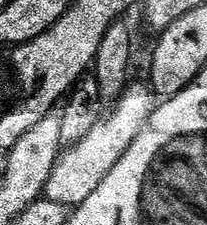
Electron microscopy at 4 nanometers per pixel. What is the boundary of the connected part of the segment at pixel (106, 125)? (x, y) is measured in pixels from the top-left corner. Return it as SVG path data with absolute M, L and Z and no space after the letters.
M130 84L123 96L110 108L113 110L110 113L108 110L101 120L95 123L95 127L91 127L91 131L87 131L87 135L79 139L79 143L68 146L62 152L61 158L51 171L51 179L47 179L43 197L70 207L82 205L95 192L95 187L99 187L99 183L107 179L111 167L115 167L115 163L123 159L127 147L135 143L135 135L143 131L147 119L151 119L154 108L155 94L152 88L148 84Z

